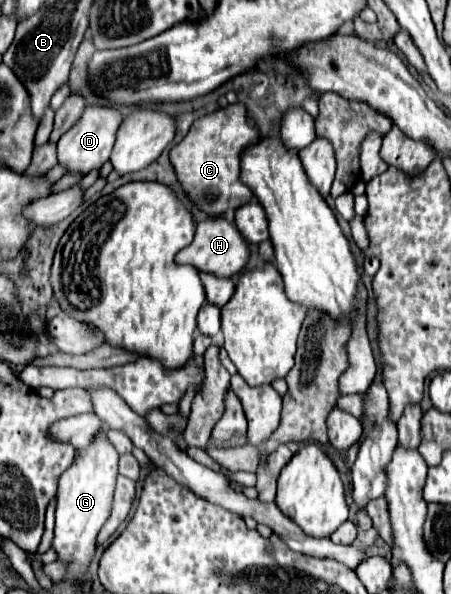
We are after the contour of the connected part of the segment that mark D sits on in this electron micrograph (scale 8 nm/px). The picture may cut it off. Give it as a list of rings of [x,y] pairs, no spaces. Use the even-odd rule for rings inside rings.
[[[86,106],[80,120],[58,140],[58,162],[64,164],[70,172],[82,172],[82,174],[88,174],[92,168],[100,168],[110,158],[120,124],[122,124],[120,110]]]

